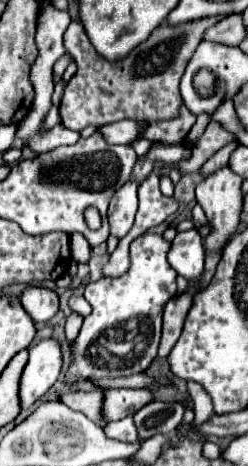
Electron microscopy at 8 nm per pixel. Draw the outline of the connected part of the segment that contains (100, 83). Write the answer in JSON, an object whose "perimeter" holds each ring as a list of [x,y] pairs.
{"perimeter":[[[206,16],[202,20],[192,20],[176,26],[164,22],[150,34],[148,40],[138,44],[126,58],[118,62],[110,62],[98,56],[82,24],[76,20],[70,22],[64,34],[64,48],[74,56],[78,70],[64,88],[64,96],[60,102],[60,122],[68,130],[80,132],[86,126],[100,128],[124,118],[146,122],[172,120],[174,116],[178,116],[182,106],[182,96],[178,88],[182,72],[190,56],[202,42],[202,32],[218,24],[222,18],[226,16]]]}

